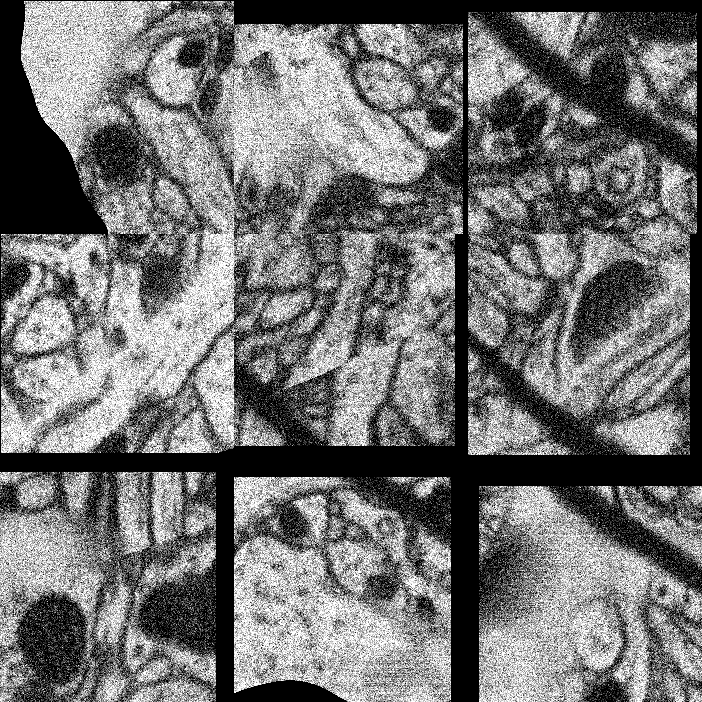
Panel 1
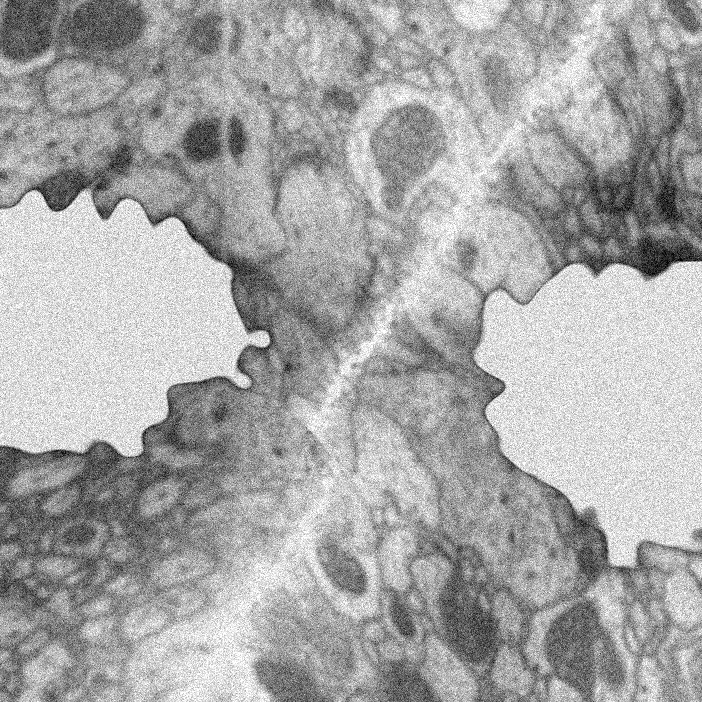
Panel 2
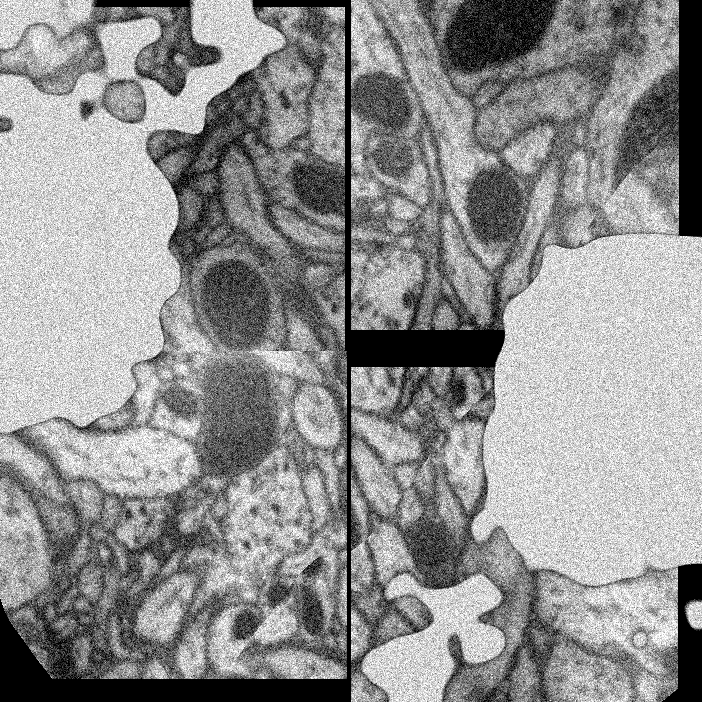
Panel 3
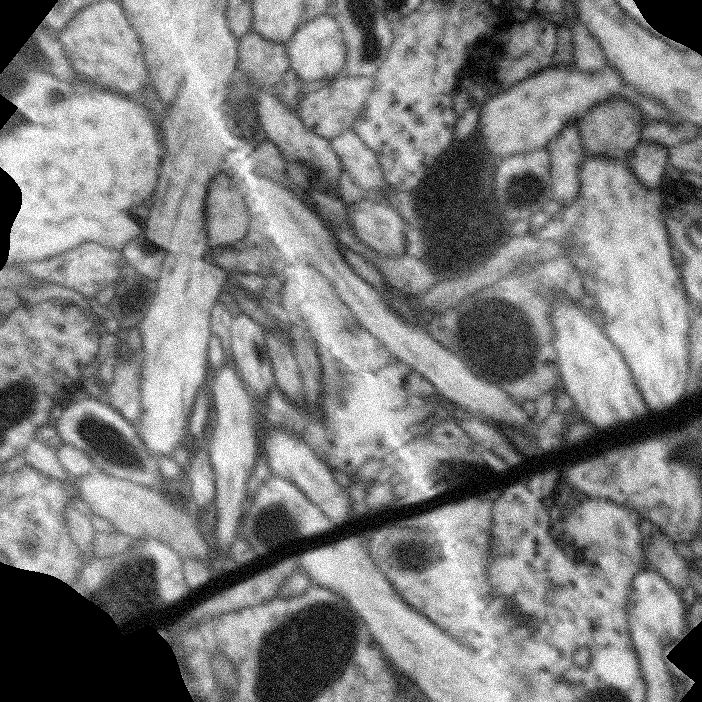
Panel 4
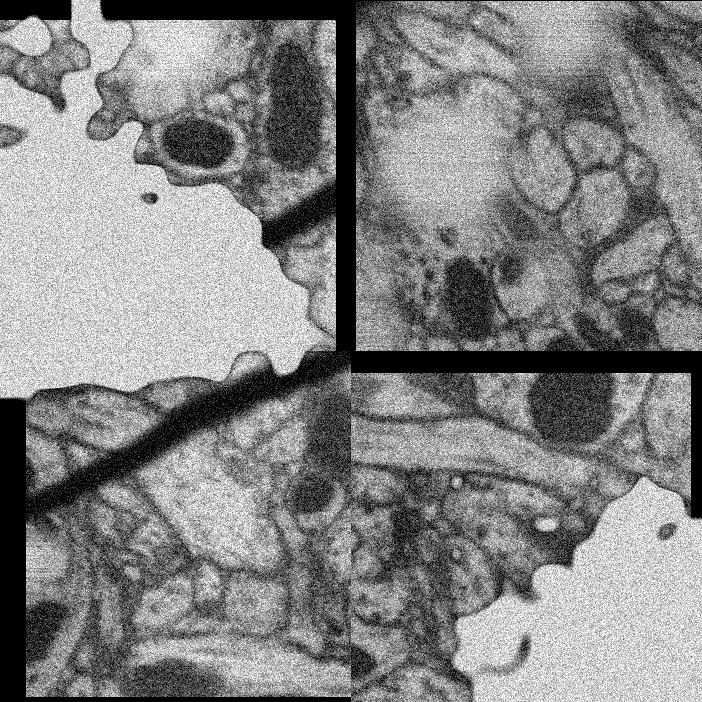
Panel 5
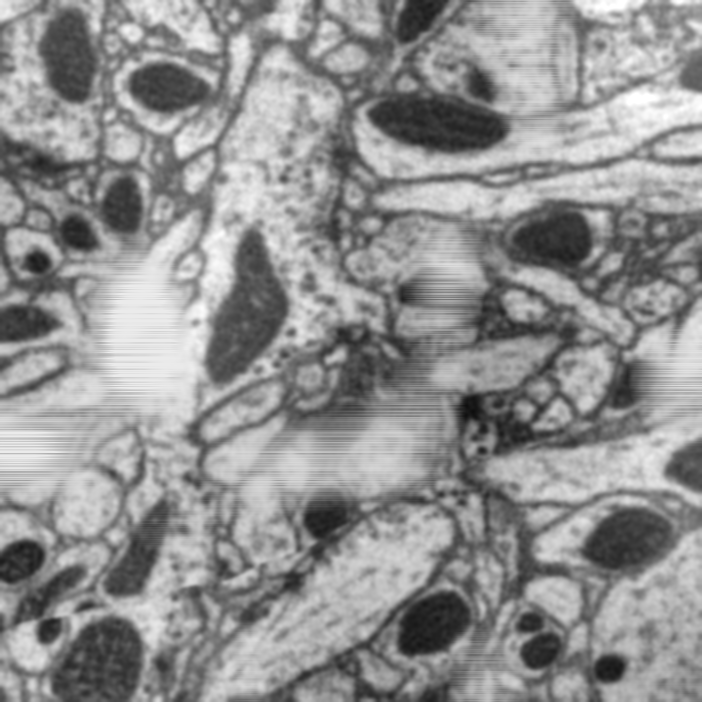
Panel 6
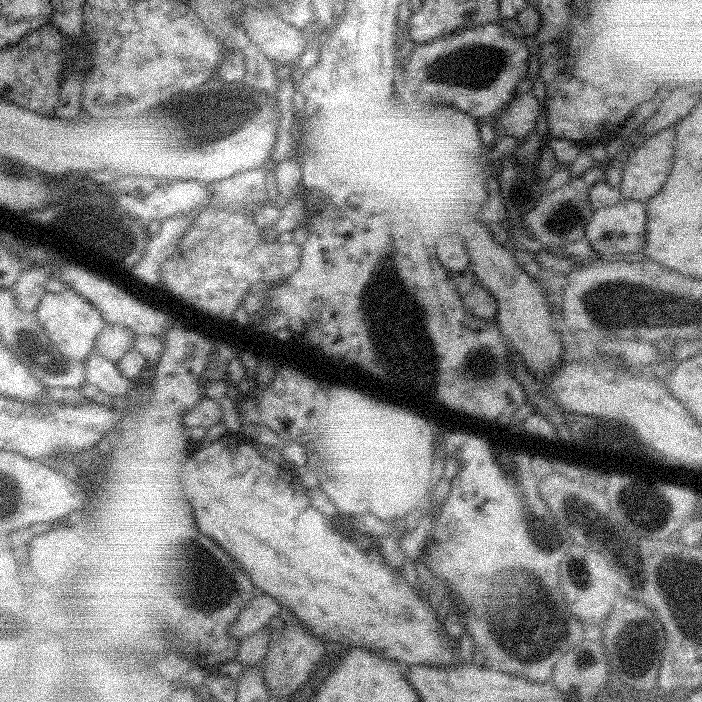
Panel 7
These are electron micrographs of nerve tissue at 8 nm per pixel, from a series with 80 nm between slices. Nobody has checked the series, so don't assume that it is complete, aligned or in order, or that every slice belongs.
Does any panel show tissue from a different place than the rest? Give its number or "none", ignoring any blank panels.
2

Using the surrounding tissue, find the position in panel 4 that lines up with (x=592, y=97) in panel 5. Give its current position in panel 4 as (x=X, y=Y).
(x=245, y=90)

